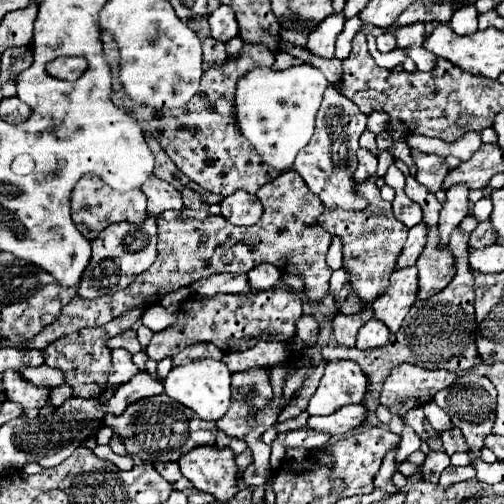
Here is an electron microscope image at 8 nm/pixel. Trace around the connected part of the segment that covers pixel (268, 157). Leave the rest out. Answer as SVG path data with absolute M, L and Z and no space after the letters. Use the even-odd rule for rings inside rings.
M299 64L279 72L263 66L247 72L237 80L237 124L261 160L273 170L289 170L295 162L295 156L311 140L315 114L327 86L329 82L323 72L311 64Z

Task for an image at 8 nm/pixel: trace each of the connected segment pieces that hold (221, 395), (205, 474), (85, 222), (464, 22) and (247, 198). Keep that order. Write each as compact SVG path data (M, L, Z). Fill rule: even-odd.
M203 358L203 360L189 360L183 366L173 366L167 374L165 382L165 394L173 398L179 404L185 404L193 412L199 414L203 420L219 420L231 402L231 372L221 360Z
M199 446L191 452L187 452L187 456L179 458L179 468L183 472L183 476L193 482L195 488L213 494L219 502L227 502L231 500L231 496L235 496L237 488L237 466L235 466L235 454L229 448L215 448L215 446Z
M85 174L71 192L71 218L77 230L87 238L95 240L95 236L113 222L133 222L141 224L147 218L147 200L141 190L131 192L115 192L107 184L101 182L95 174Z
M473 4L463 6L463 8L453 12L453 16L449 20L449 26L453 28L455 34L461 34L461 36L463 34L473 34L477 30L477 16L479 16L479 12Z
M237 190L235 194L223 198L221 214L235 226L253 226L261 218L263 206L257 196Z

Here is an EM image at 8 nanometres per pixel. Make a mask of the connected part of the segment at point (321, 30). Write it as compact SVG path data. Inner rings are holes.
M331 14L325 20L321 20L317 28L309 34L307 48L317 56L331 58L335 52L335 40L343 30L343 22L345 22L343 14Z

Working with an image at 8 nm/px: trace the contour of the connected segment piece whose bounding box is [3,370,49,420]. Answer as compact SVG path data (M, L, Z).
M13 370L3 372L3 388L5 388L5 398L9 402L23 406L23 418L25 420L37 418L39 408L49 398L49 390L45 386L29 384L27 380L23 380L19 376L19 372L13 372Z

